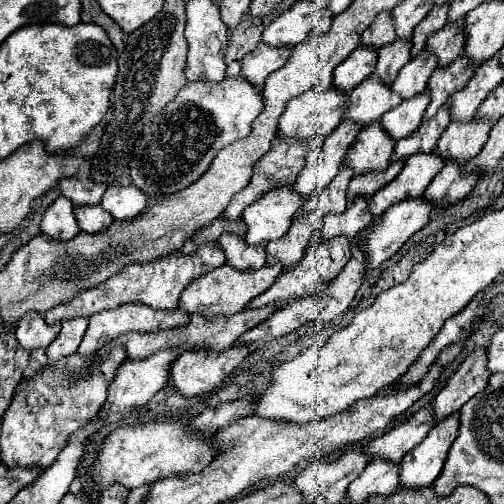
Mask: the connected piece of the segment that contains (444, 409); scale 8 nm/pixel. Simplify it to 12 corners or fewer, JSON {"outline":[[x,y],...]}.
{"outline":[[485,349],[473,351],[431,403],[435,423],[487,387]]}

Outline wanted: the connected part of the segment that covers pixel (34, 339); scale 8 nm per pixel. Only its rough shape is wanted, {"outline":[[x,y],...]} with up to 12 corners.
{"outline":[[39,313],[25,315],[15,337],[25,351],[45,349],[61,325],[47,325]]}

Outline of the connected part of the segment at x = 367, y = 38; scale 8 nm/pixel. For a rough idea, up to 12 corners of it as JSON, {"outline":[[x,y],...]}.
{"outline":[[389,13],[361,35],[361,47],[379,51],[395,41]]}

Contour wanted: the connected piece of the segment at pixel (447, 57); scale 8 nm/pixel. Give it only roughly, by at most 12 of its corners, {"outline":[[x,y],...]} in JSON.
{"outline":[[463,19],[433,33],[427,51],[439,67],[463,55]]}

